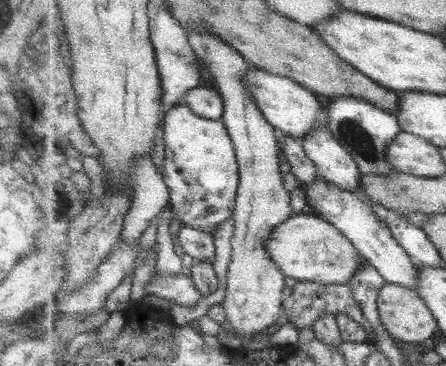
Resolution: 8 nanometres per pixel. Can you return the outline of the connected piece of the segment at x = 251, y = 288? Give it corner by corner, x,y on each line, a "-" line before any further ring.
193,26
188,31
190,44
197,57
206,61
206,69
211,73
219,93
224,100
222,120
228,127
229,135
236,147
236,156
240,165
240,189
233,219
236,221
236,234
233,240
233,259
229,266
228,292
221,305
228,315
228,327
243,335
242,343
254,339
255,333
273,325
281,313
285,298
285,274
271,259
264,241
271,230
295,215
291,209
291,197
283,187
281,161
277,136
280,132
273,127
264,113
253,102
253,96
245,87
244,73
251,67
245,58
221,38
213,36
209,30

